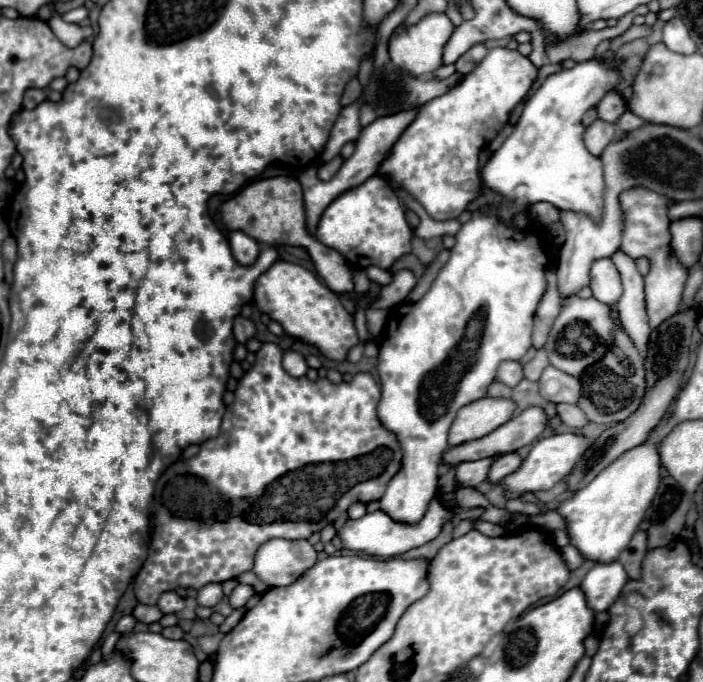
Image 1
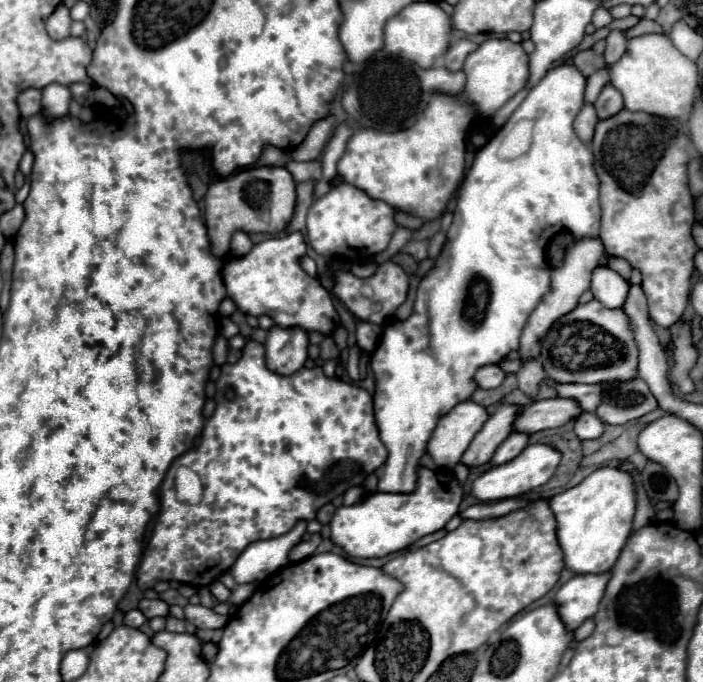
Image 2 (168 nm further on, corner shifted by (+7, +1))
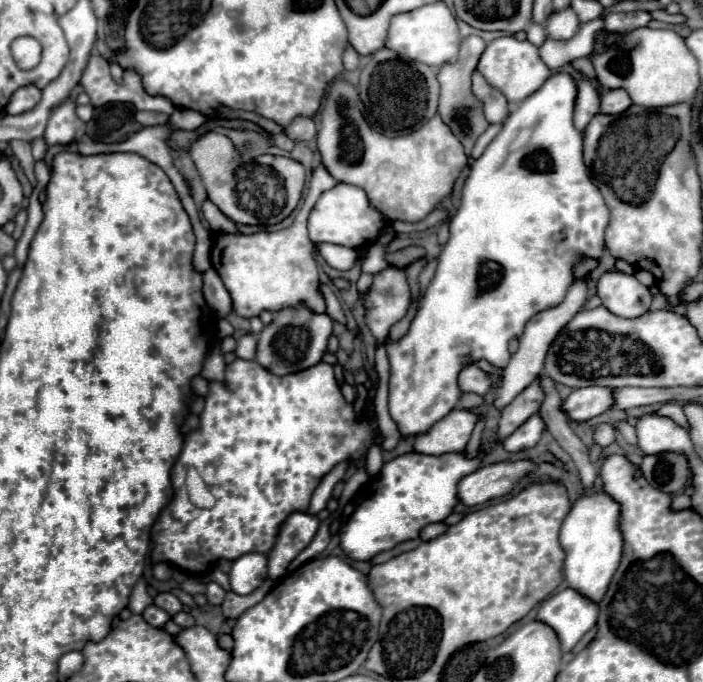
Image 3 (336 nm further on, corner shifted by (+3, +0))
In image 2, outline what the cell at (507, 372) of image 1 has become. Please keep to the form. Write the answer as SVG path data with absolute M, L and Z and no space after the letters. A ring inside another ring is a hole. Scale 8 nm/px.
M485 365L485 367L477 369L473 379L475 379L477 387L481 387L481 389L495 389L503 383L505 373L497 365Z

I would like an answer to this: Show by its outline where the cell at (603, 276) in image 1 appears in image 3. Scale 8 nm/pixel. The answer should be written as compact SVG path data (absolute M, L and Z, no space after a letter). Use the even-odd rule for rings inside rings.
M605 272L597 282L597 294L603 306L623 318L637 318L649 310L651 292L635 276L623 272Z

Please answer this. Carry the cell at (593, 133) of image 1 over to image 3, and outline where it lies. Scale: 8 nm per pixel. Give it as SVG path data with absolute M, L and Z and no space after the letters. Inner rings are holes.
M589 80L577 82L577 102L575 102L575 128L579 132L585 132L585 126L591 122L593 116L599 114L599 94L589 84Z

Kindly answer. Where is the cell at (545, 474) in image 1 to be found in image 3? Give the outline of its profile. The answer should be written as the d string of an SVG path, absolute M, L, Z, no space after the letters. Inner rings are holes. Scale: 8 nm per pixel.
M529 458L483 466L459 482L459 500L465 506L477 506L507 496L515 484L533 470L537 470L537 464Z

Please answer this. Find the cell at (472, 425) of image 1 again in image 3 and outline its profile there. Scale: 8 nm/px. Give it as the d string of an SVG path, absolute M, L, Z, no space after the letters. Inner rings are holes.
M459 408L451 410L427 434L415 436L415 452L421 454L463 452L477 420L479 414L471 410L459 410Z

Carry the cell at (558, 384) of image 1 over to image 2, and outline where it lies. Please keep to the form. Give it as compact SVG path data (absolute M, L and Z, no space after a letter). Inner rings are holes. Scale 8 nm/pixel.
M547 379L547 383L557 389L559 397L577 399L579 405L583 407L583 411L589 411L589 413L593 413L603 401L603 387L601 385L557 385L555 381L549 381L549 379Z

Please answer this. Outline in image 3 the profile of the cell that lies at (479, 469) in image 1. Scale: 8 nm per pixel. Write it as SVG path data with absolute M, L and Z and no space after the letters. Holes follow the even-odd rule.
M539 378L525 388L509 406L505 406L501 410L501 418L499 418L499 426L497 426L497 440L503 442L509 434L513 434L527 418L531 418L543 400L543 392L539 388Z

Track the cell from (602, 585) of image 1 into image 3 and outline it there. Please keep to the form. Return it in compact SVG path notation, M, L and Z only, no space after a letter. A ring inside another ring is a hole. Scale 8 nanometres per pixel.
M565 588L541 604L537 620L549 624L557 632L563 652L571 652L583 634L595 626L597 614L599 606L595 602L573 588Z

